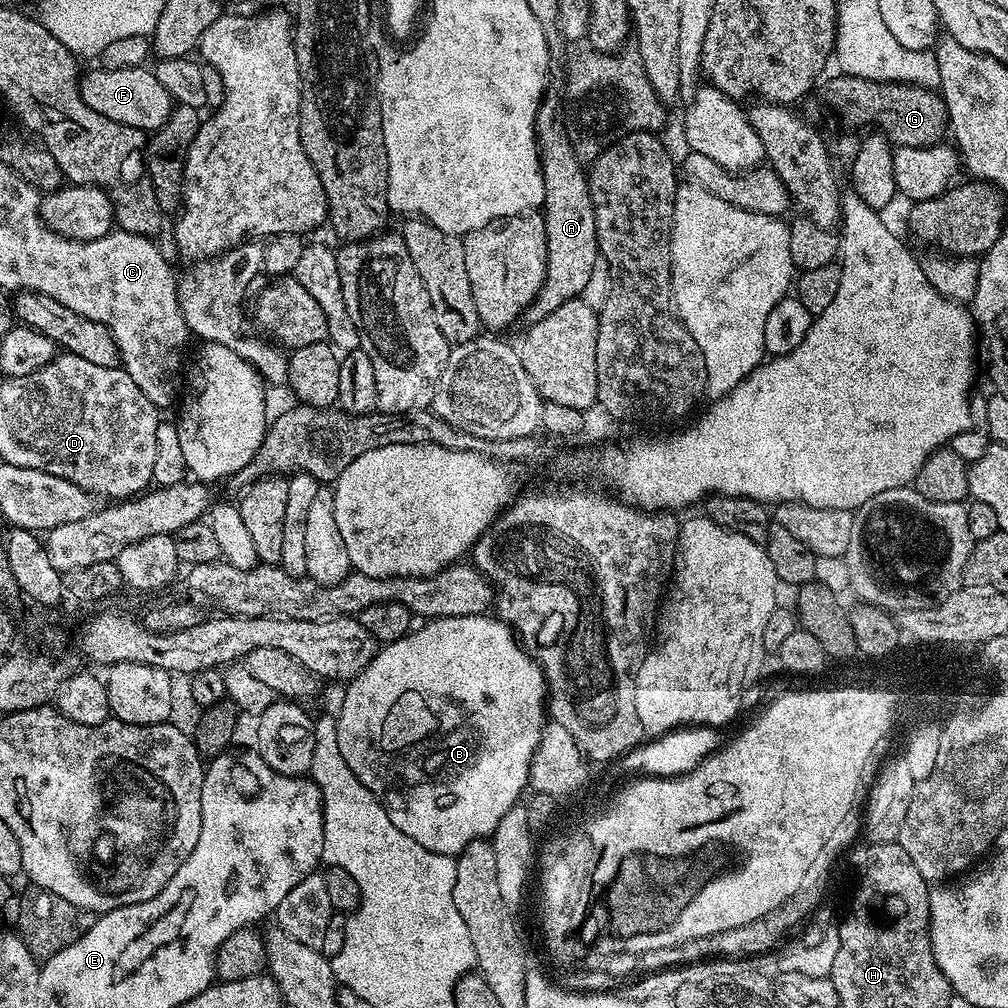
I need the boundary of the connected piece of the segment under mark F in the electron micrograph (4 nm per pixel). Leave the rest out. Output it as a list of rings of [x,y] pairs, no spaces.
[[[99,66],[93,68],[93,72],[88,72],[85,76],[83,73],[79,77],[80,97],[82,102],[86,102],[86,106],[90,106],[90,110],[102,114],[102,118],[110,118],[110,122],[122,122],[122,126],[134,126],[145,134],[155,132],[157,128],[163,126],[166,118],[170,118],[174,101],[170,98],[170,94],[166,94],[166,89],[162,87],[162,82],[158,82],[156,73],[151,67],[141,66],[126,70],[106,70]]]

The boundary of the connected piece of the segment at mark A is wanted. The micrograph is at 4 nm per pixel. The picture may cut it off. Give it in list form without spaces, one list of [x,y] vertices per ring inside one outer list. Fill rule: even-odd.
[[[545,98],[540,101],[540,114],[536,125],[536,144],[540,149],[540,173],[544,176],[544,202],[542,215],[546,226],[546,278],[534,298],[534,302],[525,310],[522,320],[525,325],[538,323],[546,314],[554,314],[562,302],[577,299],[583,293],[586,281],[592,273],[594,262],[598,258],[596,247],[596,227],[594,226],[594,206],[588,189],[588,174],[585,165],[576,157],[574,146],[568,137],[568,131],[558,119],[558,104]]]

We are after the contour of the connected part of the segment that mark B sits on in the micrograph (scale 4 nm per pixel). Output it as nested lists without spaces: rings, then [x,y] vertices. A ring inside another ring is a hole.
[[[495,615],[437,616],[421,624],[424,624],[421,628],[420,625],[413,627],[402,638],[383,645],[377,651],[376,657],[345,687],[347,690],[336,716],[339,750],[351,771],[354,768],[392,768],[392,780],[400,776],[400,784],[408,784],[408,804],[404,804],[404,812],[392,812],[389,816],[390,822],[394,822],[394,826],[398,826],[402,834],[414,838],[418,846],[426,846],[426,850],[455,858],[470,842],[491,837],[498,822],[506,818],[506,810],[521,803],[529,787],[530,762],[534,758],[534,750],[538,746],[540,735],[544,733],[546,723],[544,671],[525,652],[516,633]]]

